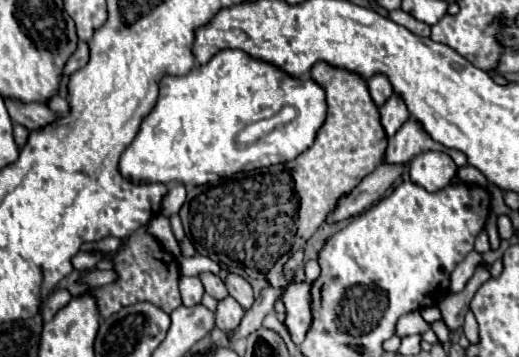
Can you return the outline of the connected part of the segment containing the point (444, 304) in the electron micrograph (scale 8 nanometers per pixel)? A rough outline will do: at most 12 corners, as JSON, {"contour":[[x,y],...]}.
{"contour":[[475,269],[461,293],[449,293],[437,307],[451,331],[459,329],[477,289],[489,279]]}

